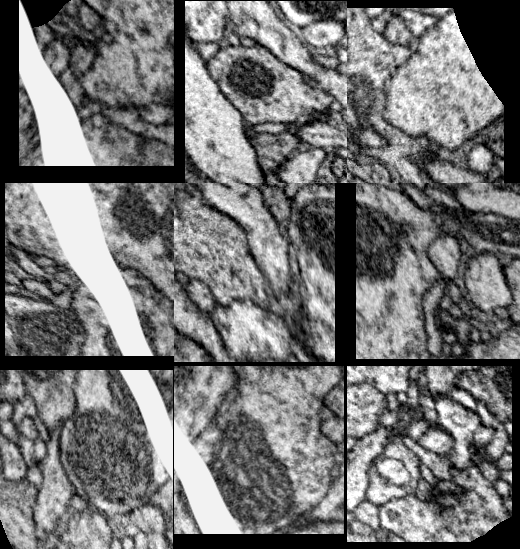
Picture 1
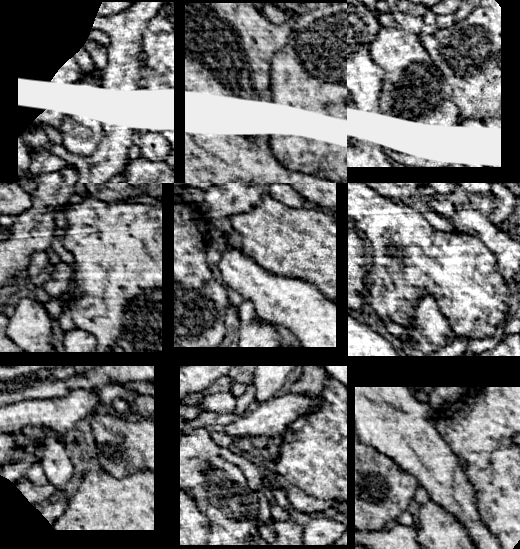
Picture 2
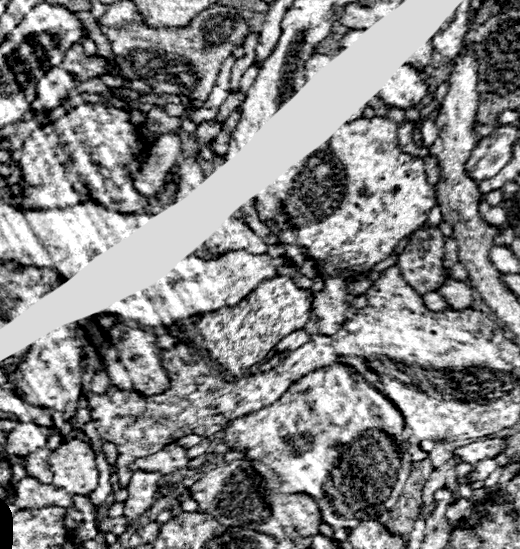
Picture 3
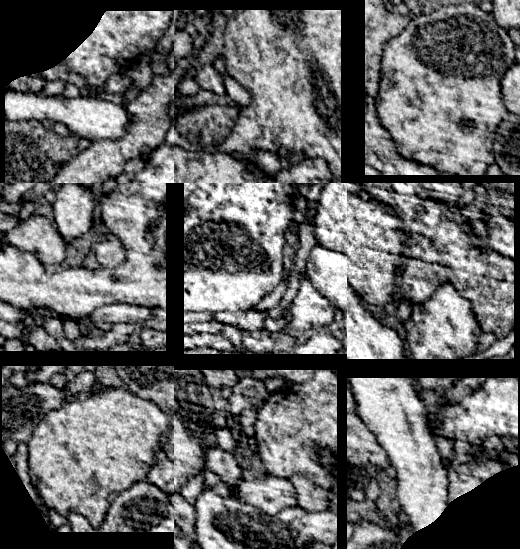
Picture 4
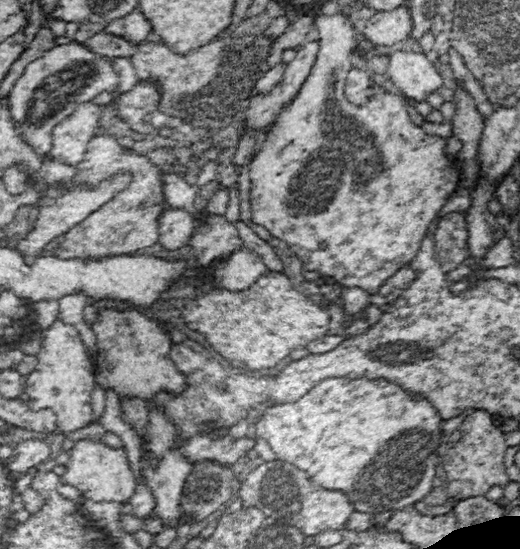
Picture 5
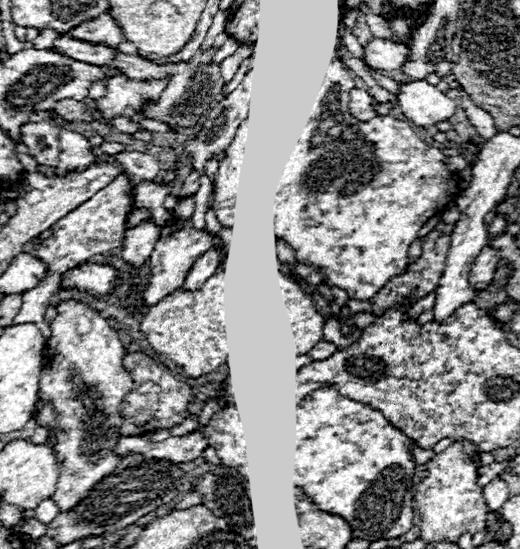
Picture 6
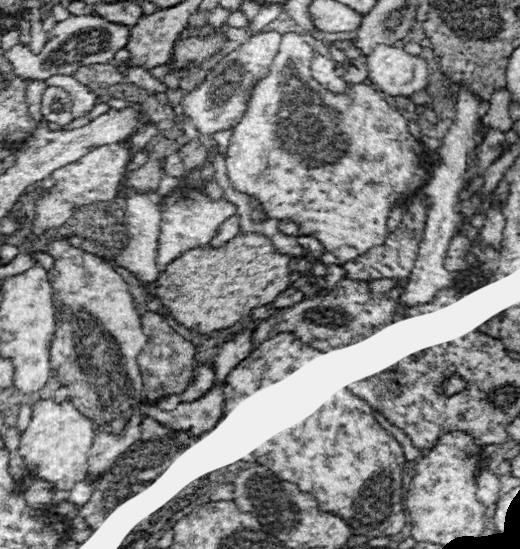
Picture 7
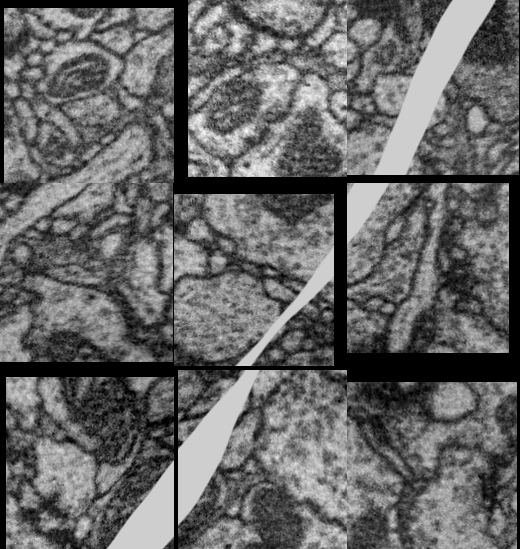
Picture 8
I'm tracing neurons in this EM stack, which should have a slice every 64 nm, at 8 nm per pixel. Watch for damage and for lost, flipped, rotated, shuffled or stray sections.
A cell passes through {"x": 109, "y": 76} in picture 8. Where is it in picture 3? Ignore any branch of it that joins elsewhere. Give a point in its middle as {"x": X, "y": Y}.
{"x": 42, "y": 37}

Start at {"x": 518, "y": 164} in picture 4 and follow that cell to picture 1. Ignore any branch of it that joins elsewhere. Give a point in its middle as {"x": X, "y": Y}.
{"x": 47, "y": 333}

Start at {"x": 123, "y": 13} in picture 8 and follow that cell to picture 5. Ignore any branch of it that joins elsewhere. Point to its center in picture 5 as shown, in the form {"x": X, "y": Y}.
{"x": 135, "y": 27}

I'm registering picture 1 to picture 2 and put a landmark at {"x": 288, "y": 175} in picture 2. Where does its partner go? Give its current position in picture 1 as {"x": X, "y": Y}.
{"x": 210, "y": 352}

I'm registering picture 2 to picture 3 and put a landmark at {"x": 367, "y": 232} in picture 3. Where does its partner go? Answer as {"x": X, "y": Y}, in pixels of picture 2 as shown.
{"x": 150, "y": 236}

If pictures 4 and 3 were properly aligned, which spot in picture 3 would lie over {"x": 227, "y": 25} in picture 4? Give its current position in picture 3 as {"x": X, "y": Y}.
{"x": 502, "y": 332}

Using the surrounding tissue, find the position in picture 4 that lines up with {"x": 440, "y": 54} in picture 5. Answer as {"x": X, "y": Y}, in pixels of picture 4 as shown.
{"x": 42, "y": 185}

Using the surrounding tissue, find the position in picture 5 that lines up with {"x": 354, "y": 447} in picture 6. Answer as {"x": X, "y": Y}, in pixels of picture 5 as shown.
{"x": 363, "y": 425}

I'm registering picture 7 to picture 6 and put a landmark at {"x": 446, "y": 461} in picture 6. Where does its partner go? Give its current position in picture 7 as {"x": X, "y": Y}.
{"x": 439, "y": 461}

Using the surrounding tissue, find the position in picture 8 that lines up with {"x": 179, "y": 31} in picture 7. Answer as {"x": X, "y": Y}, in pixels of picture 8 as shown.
{"x": 168, "y": 60}

